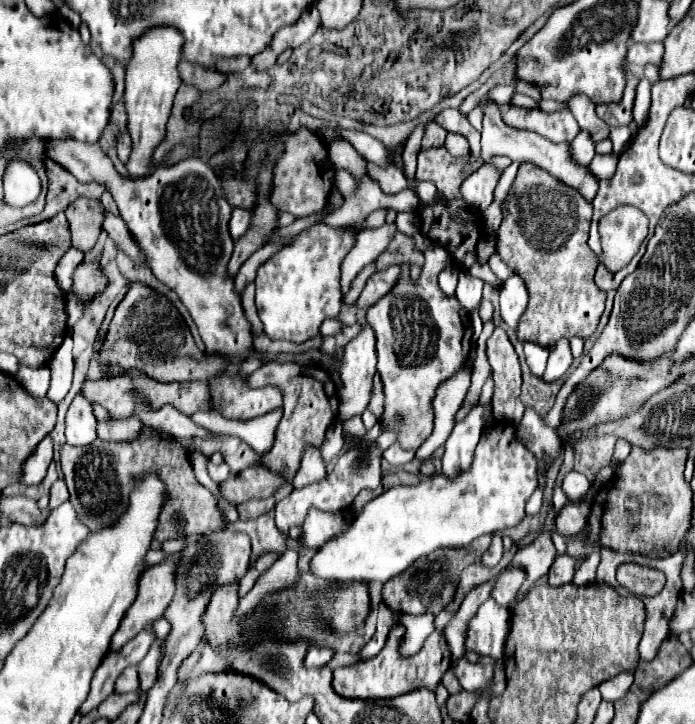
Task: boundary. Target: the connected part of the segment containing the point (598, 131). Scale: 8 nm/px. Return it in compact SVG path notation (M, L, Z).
M574 96L568 100L568 108L574 114L574 118L578 120L582 130L588 130L592 134L592 140L598 142L602 138L608 136L610 128L604 124L604 120L600 120L596 116L596 104L592 100L588 100L588 96Z

